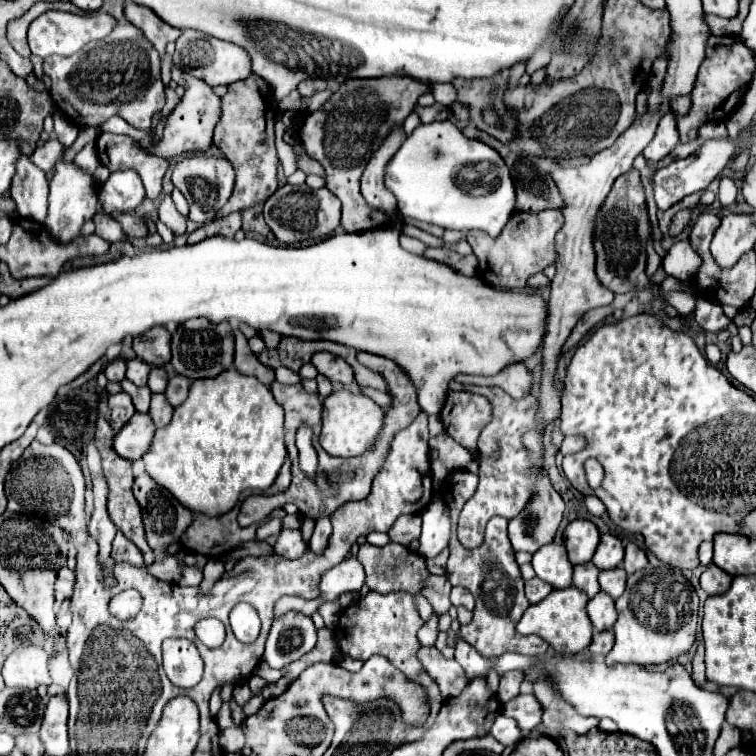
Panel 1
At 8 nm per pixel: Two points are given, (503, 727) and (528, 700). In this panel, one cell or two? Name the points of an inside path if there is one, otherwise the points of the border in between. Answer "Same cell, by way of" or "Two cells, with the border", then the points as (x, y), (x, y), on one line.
Two cells, with the border (501, 714), (505, 715), (505, 717), (515, 719), (517, 725), (519, 726), (519, 729), (525, 735)

